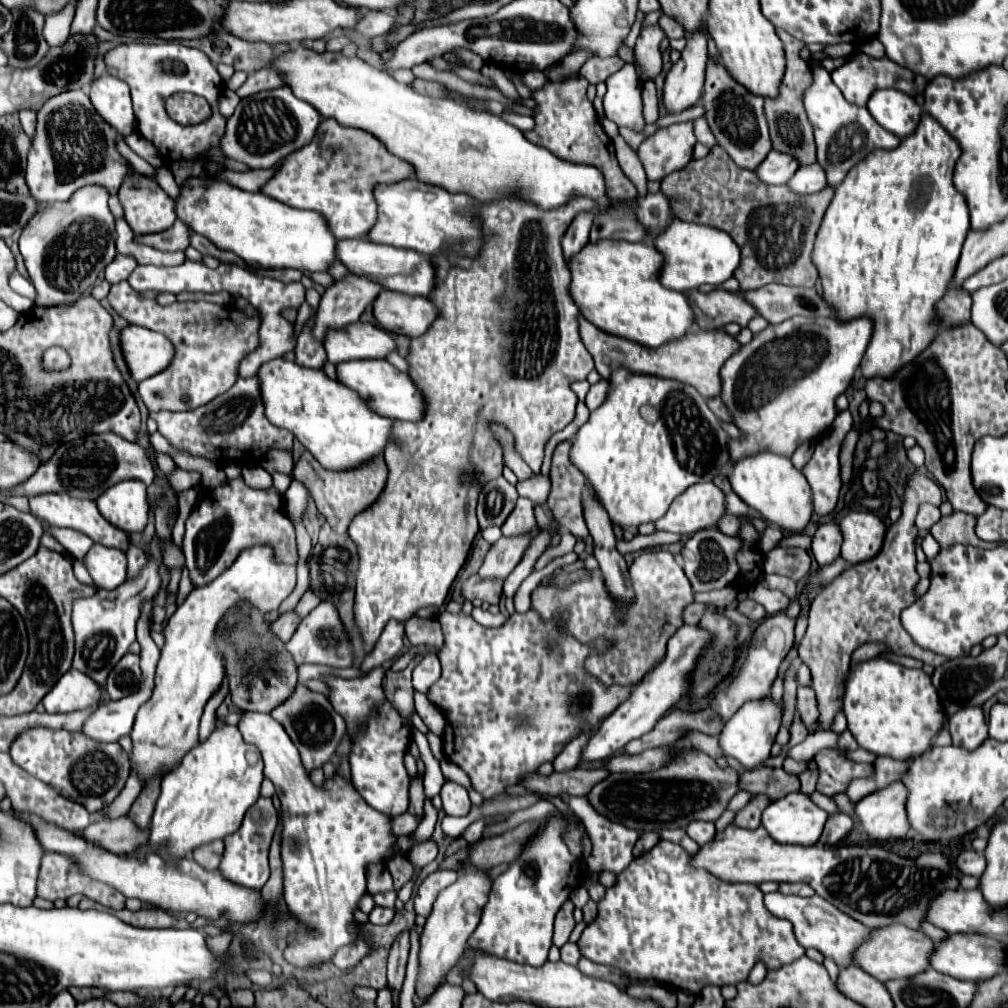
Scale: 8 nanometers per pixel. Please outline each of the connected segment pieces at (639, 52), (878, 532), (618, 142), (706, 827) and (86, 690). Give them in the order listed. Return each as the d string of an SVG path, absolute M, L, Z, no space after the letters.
M660 24L644 26L638 40L636 40L636 58L642 66L642 72L648 78L654 78L662 70L662 56L660 56L660 42L666 38Z
M852 510L840 520L840 530L844 536L842 558L848 564L858 564L880 552L886 524L869 510Z
M622 136L614 138L614 146L616 146L616 158L618 158L624 174L634 182L634 186L638 188L638 194L646 196L648 180L638 154L622 140Z
M696 820L696 822L690 822L690 824L686 826L686 834L688 834L694 842L698 842L698 844L702 846L702 844L710 842L710 838L714 838L716 828L714 828L714 822Z
M70 668L56 684L54 688L44 696L42 704L46 712L76 712L86 708L96 708L98 702L102 702L104 690L98 682L94 682L90 676Z

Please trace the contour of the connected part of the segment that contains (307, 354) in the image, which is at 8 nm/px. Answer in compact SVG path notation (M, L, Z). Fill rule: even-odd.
M315 315L306 323L298 336L298 346L296 346L296 362L306 366L306 368L322 368L326 362L326 352L322 342L318 342L311 334L314 325Z

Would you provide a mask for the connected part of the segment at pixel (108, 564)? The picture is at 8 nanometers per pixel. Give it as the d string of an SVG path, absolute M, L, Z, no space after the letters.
M94 544L82 562L96 588L114 590L126 580L126 554L118 548Z

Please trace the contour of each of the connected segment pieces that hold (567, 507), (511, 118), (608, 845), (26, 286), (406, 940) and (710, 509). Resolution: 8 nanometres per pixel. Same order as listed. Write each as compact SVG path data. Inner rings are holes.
M572 440L560 442L552 456L552 468L550 468L550 480L552 480L552 492L548 496L548 508L556 522L562 524L562 528L570 530L574 536L584 538L588 536L588 528L584 522L584 506L582 506L582 492L586 486L586 478L576 470L576 466L568 460L568 448L572 446Z
M502 113L501 117L521 131L528 131L534 128L534 119L531 116L521 116L514 113Z
M562 796L562 798L566 800L568 808L584 822L586 832L592 836L592 856L588 860L584 860L584 868L588 870L588 874L600 872L600 870L610 870L614 874L620 874L633 861L633 848L636 840L642 836L642 832L632 830L628 826L620 826L616 822L610 822L606 816L598 814L586 798L576 798L576 796Z
M14 270L14 272L10 274L10 286L12 286L12 290L14 290L14 292L18 292L18 294L22 294L22 296L30 298L30 300L34 300L34 298L36 298L36 290L34 290L32 282L30 282L30 280L26 280L26 278L22 278L22 276L18 274L18 270Z
M402 932L394 940L394 946L390 948L390 956L388 956L388 986L394 992L394 1004L398 1004L398 994L404 982L408 950L410 950L410 934Z
M698 482L680 494L668 512L656 520L658 530L690 536L704 528L716 528L716 522L726 514L724 494L712 482Z

